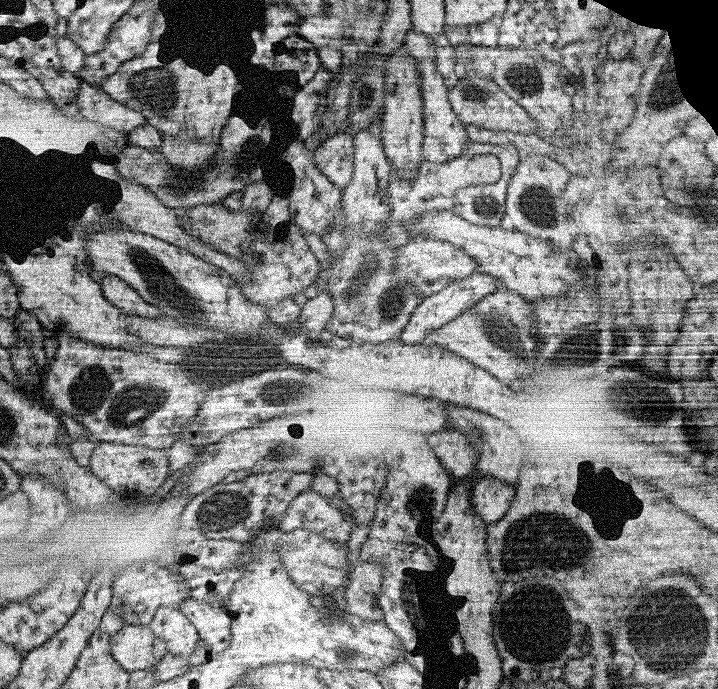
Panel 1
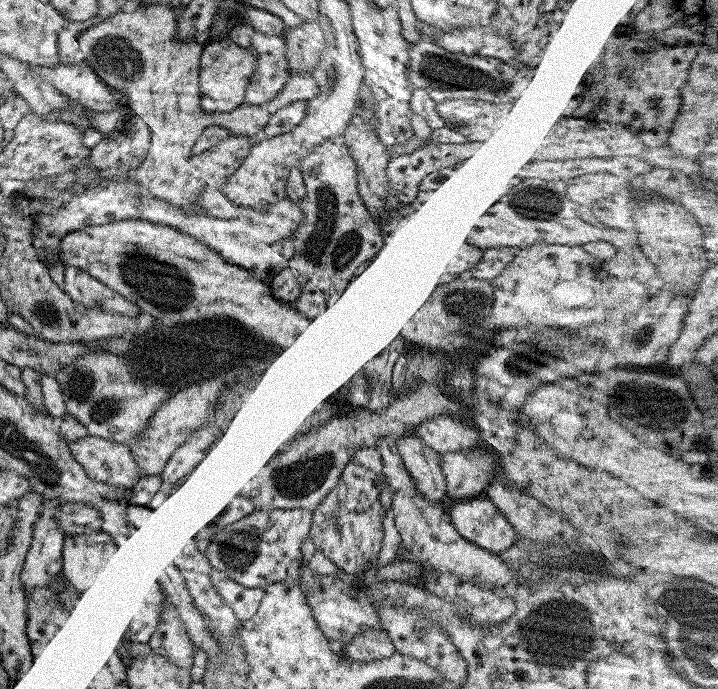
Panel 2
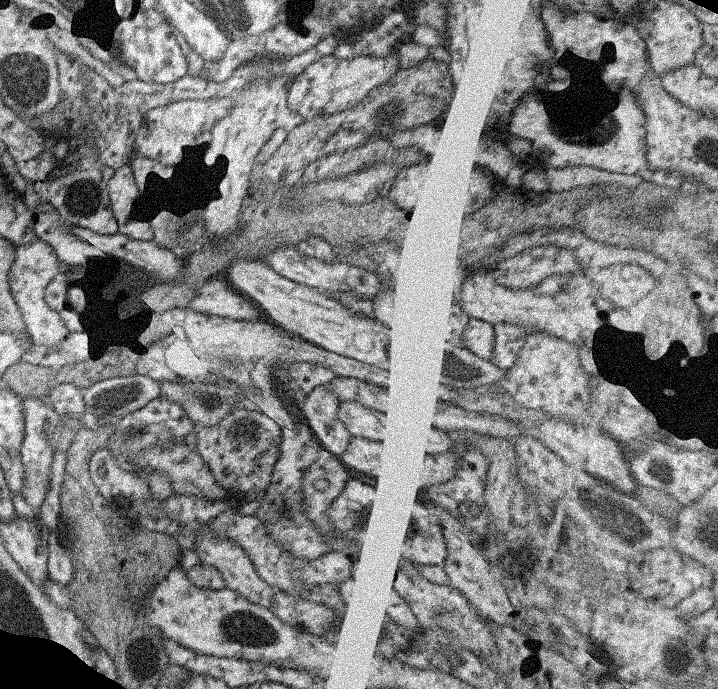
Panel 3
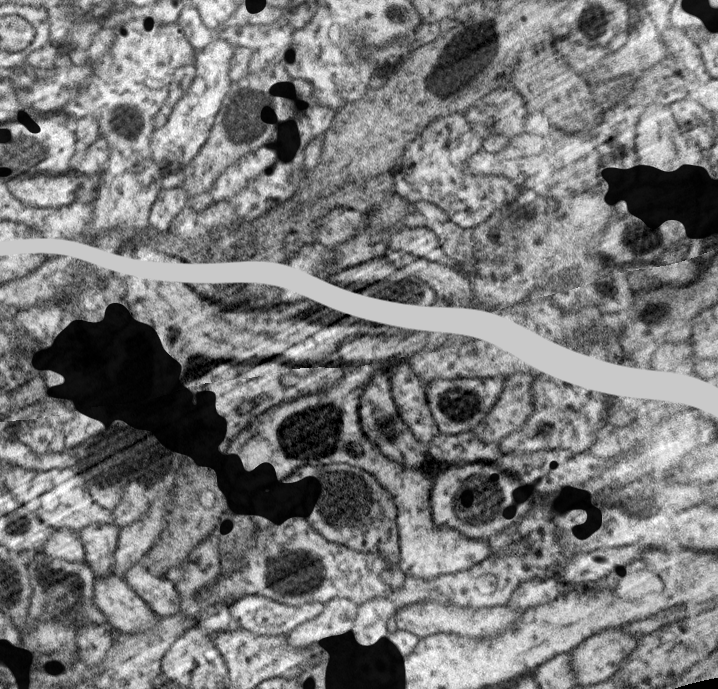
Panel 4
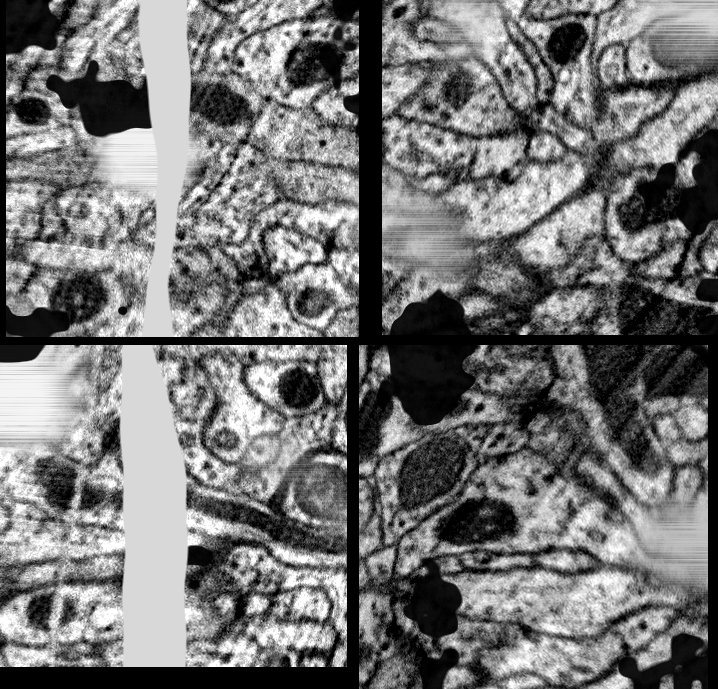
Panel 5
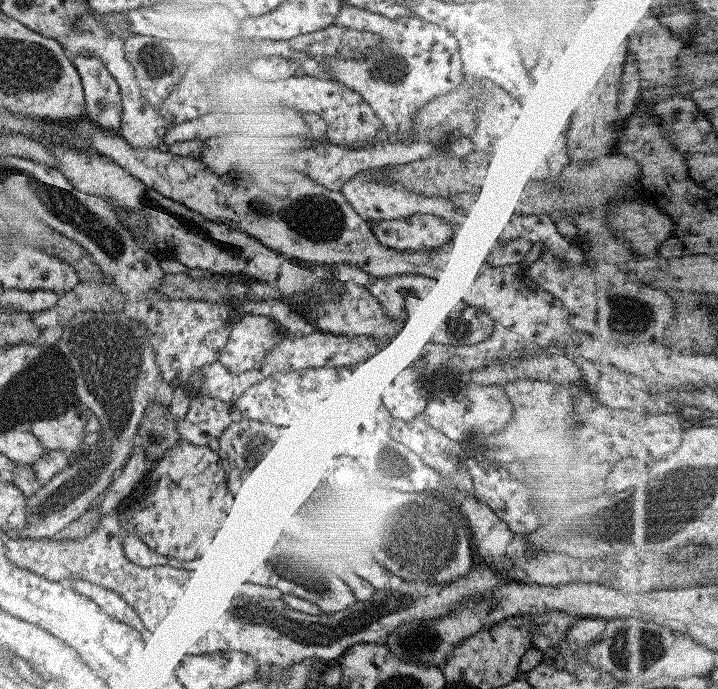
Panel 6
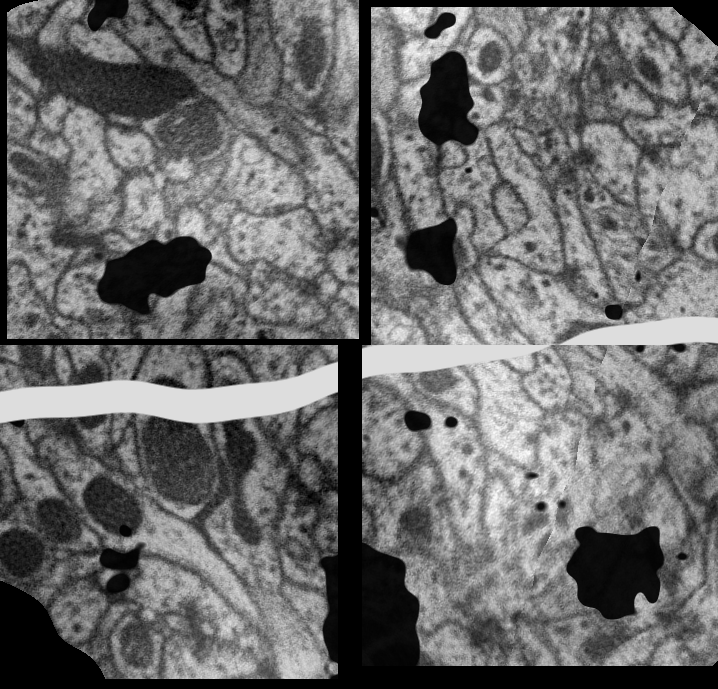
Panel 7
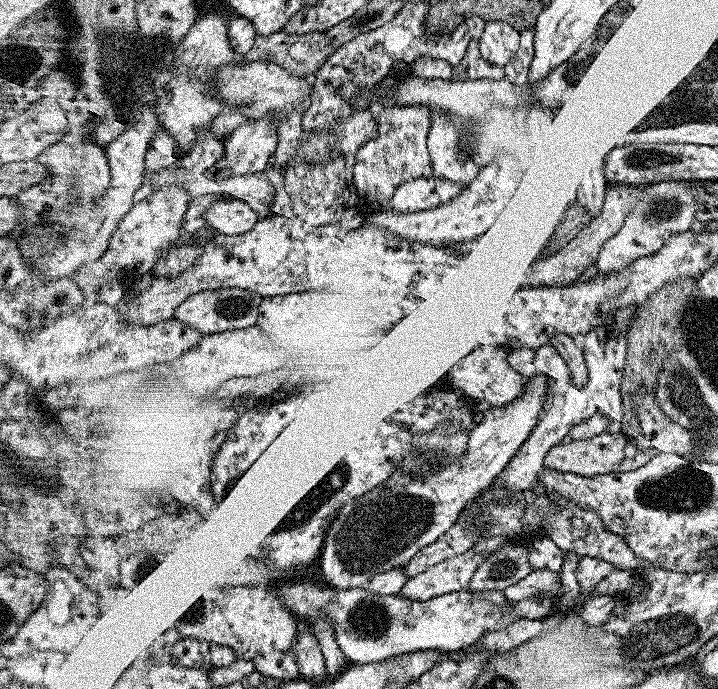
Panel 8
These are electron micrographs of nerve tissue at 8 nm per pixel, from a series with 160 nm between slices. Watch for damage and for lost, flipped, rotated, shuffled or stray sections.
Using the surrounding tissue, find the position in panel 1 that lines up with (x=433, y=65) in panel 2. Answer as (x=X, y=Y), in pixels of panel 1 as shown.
(x=450, y=53)

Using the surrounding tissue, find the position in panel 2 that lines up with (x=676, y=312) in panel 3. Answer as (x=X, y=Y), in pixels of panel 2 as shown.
(x=652, y=189)

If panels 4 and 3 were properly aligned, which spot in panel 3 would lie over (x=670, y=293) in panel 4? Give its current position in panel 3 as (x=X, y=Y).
(x=610, y=501)

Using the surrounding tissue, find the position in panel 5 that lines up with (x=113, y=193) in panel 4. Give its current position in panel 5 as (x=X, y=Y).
(x=590, y=117)

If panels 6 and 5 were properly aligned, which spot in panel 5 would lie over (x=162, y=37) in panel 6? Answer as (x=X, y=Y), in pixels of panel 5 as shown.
(x=567, y=17)

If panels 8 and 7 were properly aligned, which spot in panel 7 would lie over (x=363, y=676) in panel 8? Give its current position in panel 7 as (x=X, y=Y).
(x=75, y=535)

